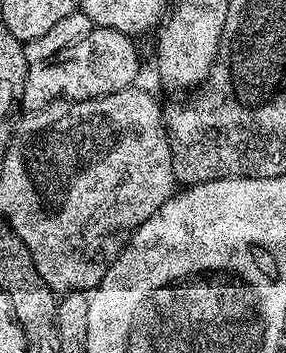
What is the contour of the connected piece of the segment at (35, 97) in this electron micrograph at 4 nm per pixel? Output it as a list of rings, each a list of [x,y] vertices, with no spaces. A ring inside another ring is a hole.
[[[94,27],[83,41],[60,51],[47,61],[30,63],[23,81],[20,110],[25,113],[41,111],[51,103],[62,99],[98,99],[111,93],[125,91],[137,80],[137,51],[128,34],[106,27]]]

